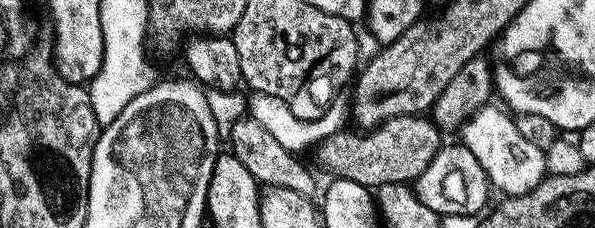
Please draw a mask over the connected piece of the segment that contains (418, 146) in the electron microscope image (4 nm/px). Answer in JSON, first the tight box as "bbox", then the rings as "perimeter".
{"bbox":[314,115,441,190],"perimeter":[[[426,115],[395,116],[370,130],[340,130],[320,140],[314,149],[319,164],[336,180],[357,182],[378,190],[383,184],[413,182],[433,162],[441,147],[440,129]]]}

